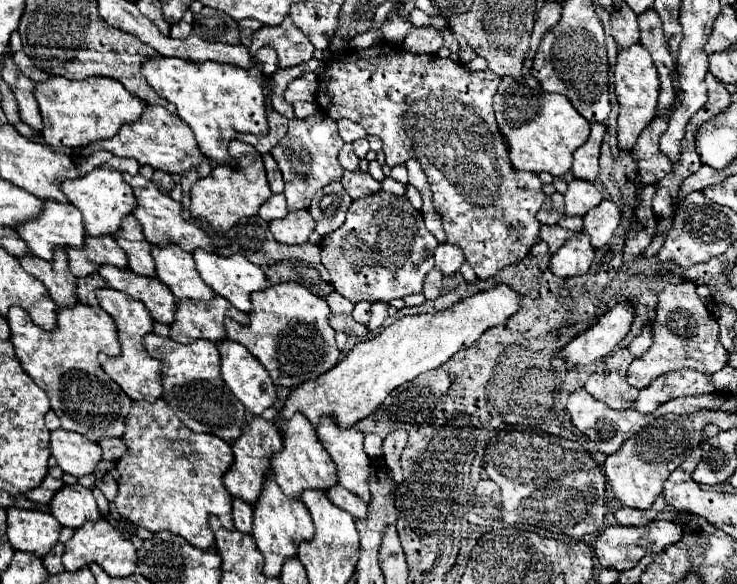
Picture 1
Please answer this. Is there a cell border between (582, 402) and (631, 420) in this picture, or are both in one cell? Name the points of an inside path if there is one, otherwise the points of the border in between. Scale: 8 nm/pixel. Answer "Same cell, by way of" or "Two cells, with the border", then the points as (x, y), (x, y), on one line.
Same cell, by way of (621, 416)

